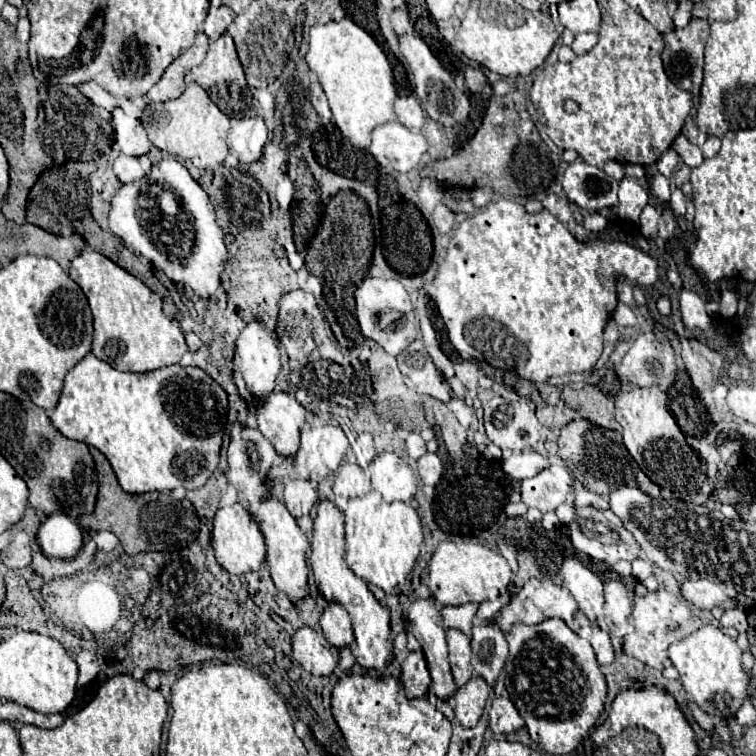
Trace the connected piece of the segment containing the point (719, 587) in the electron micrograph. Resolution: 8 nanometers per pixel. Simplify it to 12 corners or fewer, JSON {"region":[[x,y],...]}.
{"region":[[709,576],[683,581],[681,595],[699,609],[739,607],[733,587]]}

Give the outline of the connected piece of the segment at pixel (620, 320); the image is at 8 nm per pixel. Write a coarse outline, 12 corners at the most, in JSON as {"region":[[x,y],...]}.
{"region":[[623,303],[617,305],[613,319],[619,327],[633,327],[635,313]]}

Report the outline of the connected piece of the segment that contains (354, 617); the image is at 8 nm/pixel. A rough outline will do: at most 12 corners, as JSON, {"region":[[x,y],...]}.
{"region":[[317,503],[311,569],[351,617],[363,669],[393,661],[389,609],[345,561],[343,513]]}

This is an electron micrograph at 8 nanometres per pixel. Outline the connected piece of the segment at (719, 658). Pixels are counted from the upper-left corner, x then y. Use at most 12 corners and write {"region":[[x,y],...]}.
{"region":[[717,625],[669,647],[693,701],[719,721],[743,705],[741,649]]}

